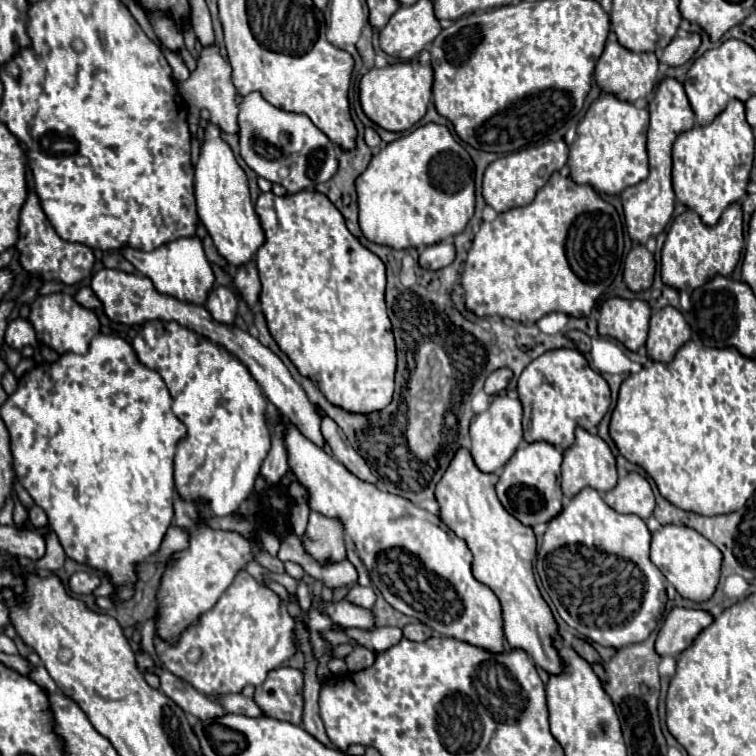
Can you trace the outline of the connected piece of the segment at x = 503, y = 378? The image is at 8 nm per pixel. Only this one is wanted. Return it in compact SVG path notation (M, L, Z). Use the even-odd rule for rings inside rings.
M497 369L495 373L491 373L489 377L487 377L487 381L485 381L485 393L487 395L497 395L499 391L503 391L503 389L507 389L507 385L509 385L509 379L513 377L513 373L511 373L511 369Z

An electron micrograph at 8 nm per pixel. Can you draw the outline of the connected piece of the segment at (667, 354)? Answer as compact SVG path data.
M663 307L651 315L649 337L647 337L647 355L653 361L669 363L677 349L687 343L691 329L683 315L675 307Z

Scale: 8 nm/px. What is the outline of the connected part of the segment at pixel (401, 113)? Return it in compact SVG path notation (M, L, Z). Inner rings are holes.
M401 61L383 69L371 69L359 81L361 109L375 125L387 131L407 131L425 115L431 101L431 85L433 69L417 61Z

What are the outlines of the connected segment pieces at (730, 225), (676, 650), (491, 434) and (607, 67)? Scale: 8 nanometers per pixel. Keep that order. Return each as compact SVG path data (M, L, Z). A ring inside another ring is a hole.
M739 203L727 207L717 225L707 227L701 223L699 215L685 211L675 217L667 233L665 245L661 249L661 279L667 287L677 291L691 291L699 285L711 281L715 275L731 275L743 249L743 213Z
M675 607L663 627L657 633L657 641L655 641L655 651L665 657L677 657L681 651L685 651L695 637L707 627L711 625L713 617L707 611L697 611L697 609L683 609L683 607Z
M497 395L487 411L473 417L471 431L469 431L471 433L471 457L483 473L497 473L517 451L519 443L523 441L521 419L523 419L523 409L521 409L519 399L509 397L509 395Z
M609 41L595 65L595 83L599 85L601 91L613 93L621 101L635 103L639 99L645 99L653 91L657 83L657 67L659 67L659 61L655 53L633 53L621 47L617 41Z

